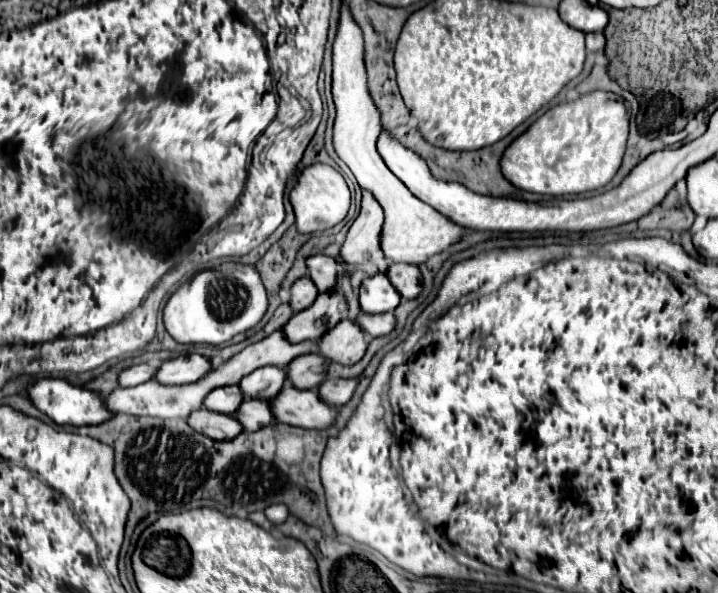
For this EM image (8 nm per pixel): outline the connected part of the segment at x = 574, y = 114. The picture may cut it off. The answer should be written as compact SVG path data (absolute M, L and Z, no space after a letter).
M590 92L574 102L562 102L538 118L502 154L502 174L516 188L566 196L604 188L622 164L630 130L630 114L612 92Z

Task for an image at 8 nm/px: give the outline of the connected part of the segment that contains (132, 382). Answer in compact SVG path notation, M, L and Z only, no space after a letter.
M138 364L132 366L128 370L124 370L120 374L120 386L138 386L144 384L148 380L152 380L158 372L158 366L150 366L150 364Z

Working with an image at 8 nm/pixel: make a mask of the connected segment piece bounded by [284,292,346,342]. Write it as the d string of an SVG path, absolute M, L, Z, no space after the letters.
M342 292L318 294L316 302L310 308L292 316L288 326L284 326L286 338L290 338L290 342L318 340L342 320L340 304L346 304L346 296Z

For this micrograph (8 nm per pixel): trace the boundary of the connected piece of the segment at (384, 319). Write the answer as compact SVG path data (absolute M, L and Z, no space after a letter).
M392 312L388 314L362 314L358 318L358 324L362 326L362 330L370 336L370 338L378 338L378 336L388 336L394 328L396 328L396 316Z

